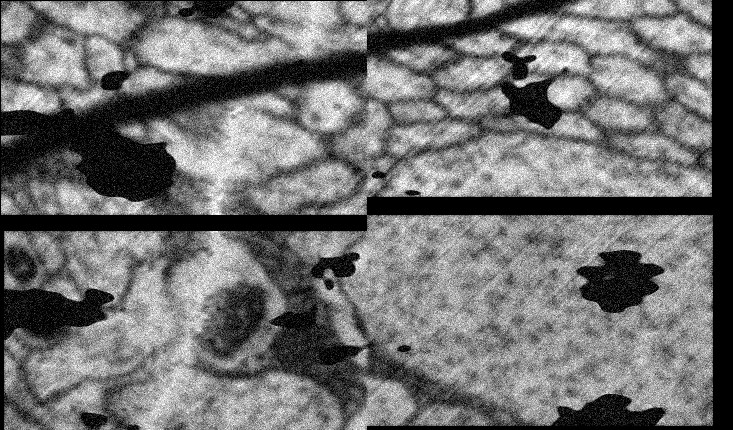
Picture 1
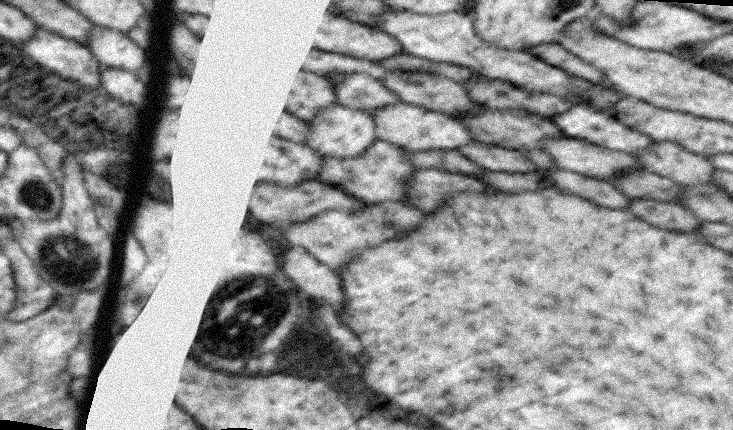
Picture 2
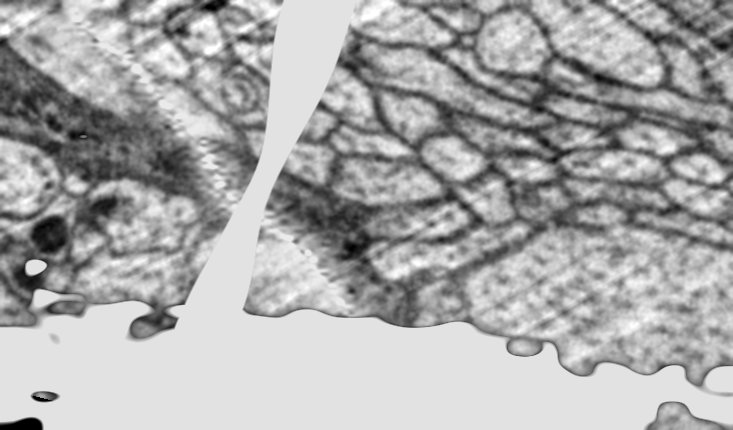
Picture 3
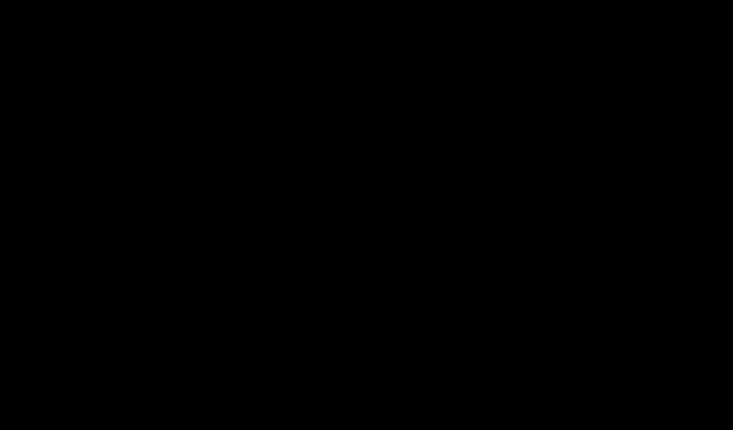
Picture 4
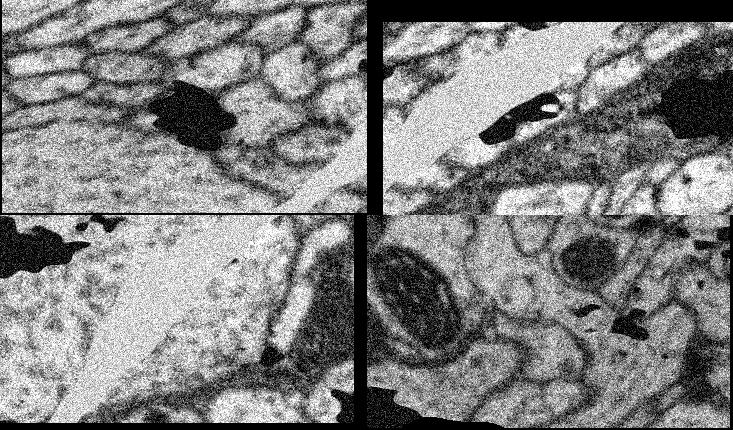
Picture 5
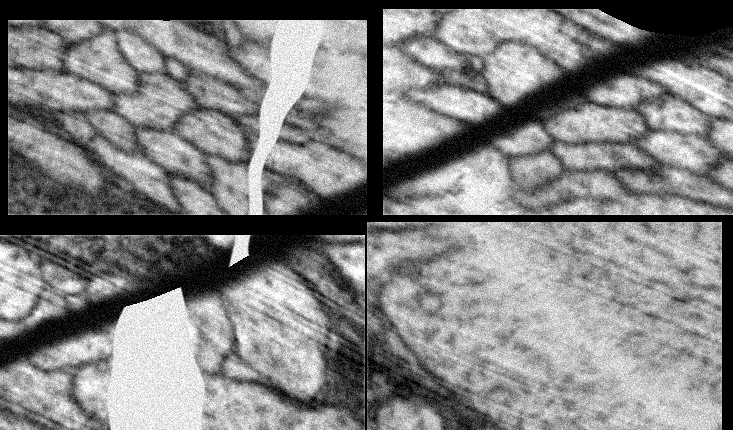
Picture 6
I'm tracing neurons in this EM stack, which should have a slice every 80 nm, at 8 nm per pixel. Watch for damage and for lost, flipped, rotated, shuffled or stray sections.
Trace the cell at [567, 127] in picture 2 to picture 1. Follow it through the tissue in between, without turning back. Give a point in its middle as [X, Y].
[547, 57]

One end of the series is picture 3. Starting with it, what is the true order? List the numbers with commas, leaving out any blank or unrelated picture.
3, 6, 1, 5, 2

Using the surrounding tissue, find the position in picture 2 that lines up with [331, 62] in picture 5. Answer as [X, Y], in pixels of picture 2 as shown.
[316, 130]

